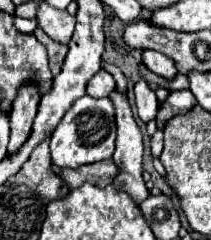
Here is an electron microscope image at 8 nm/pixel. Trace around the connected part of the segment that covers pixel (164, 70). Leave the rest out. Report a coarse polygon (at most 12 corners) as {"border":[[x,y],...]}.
{"border":[[143,50],[143,64],[163,78],[177,74],[173,60],[155,50]]}

